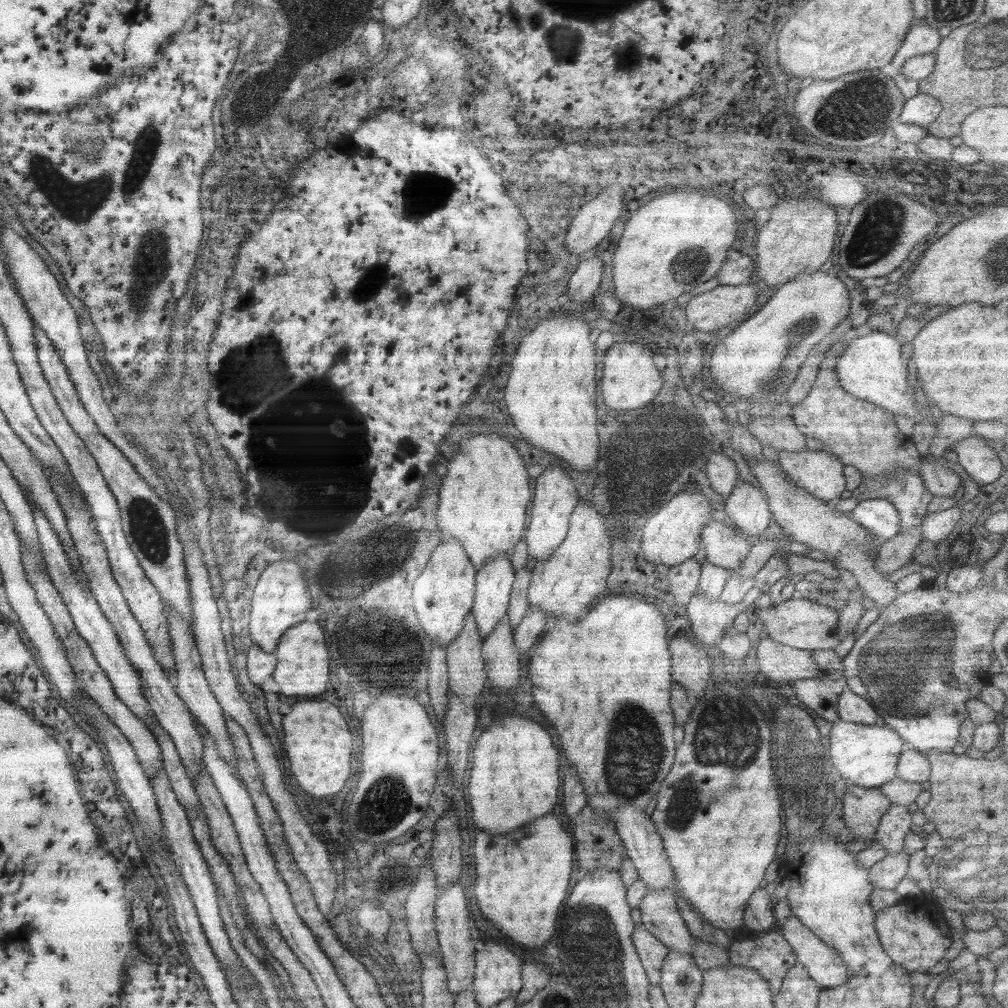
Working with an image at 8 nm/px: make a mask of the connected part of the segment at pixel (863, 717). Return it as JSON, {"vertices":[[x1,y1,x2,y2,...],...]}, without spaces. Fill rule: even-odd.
{"vertices":[[848,687,839,693,836,701,838,720,859,723,860,725,873,725,877,720,873,706,864,698,853,694]]}

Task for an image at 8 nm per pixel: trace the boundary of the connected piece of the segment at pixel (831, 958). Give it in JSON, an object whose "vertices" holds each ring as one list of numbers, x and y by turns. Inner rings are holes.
{"vertices":[[787,916,786,922,777,927,781,936,789,943,793,954,795,955,796,962,803,965,803,969,813,981,816,982,819,988,833,989,840,986,847,980,847,967,843,963,843,959,837,955,835,950,830,946,821,942,813,933,811,933,795,916]]}

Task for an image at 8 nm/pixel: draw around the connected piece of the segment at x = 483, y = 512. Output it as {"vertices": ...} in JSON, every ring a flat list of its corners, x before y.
{"vertices":[[475,434,465,441,459,442,459,448,447,463,447,473,438,488,439,498,435,512,435,522,439,534,445,532,440,539,455,539,461,545,463,553,477,569,489,561,495,553,507,554,522,541,521,532,525,532,525,508,531,500,531,490,527,481,525,458,519,456,519,448,513,448,511,441,497,434]]}

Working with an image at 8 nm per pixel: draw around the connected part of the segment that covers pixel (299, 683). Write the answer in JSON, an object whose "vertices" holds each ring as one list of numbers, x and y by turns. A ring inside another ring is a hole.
{"vertices":[[298,622,284,631,273,650,277,662,273,670,273,682,285,696,315,696,327,686,327,648,323,644,323,632,313,622]]}

